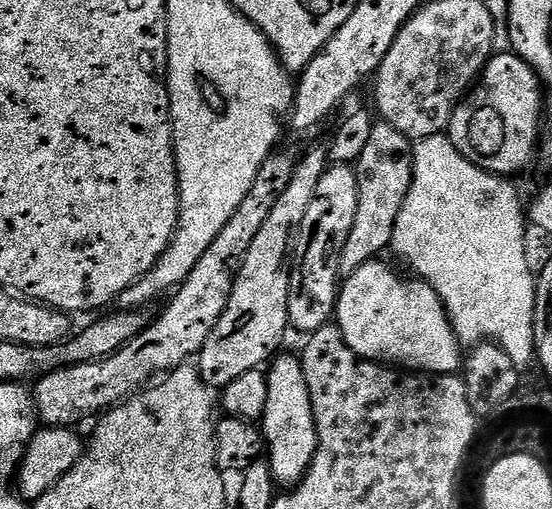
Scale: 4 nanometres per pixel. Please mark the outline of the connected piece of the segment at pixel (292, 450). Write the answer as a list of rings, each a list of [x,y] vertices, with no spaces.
[[[275,356],[265,370],[268,379],[268,407],[264,407],[260,428],[268,446],[268,464],[275,482],[279,486],[286,485],[282,487],[293,487],[310,470],[318,450],[318,432],[301,360],[297,356],[282,356]]]

